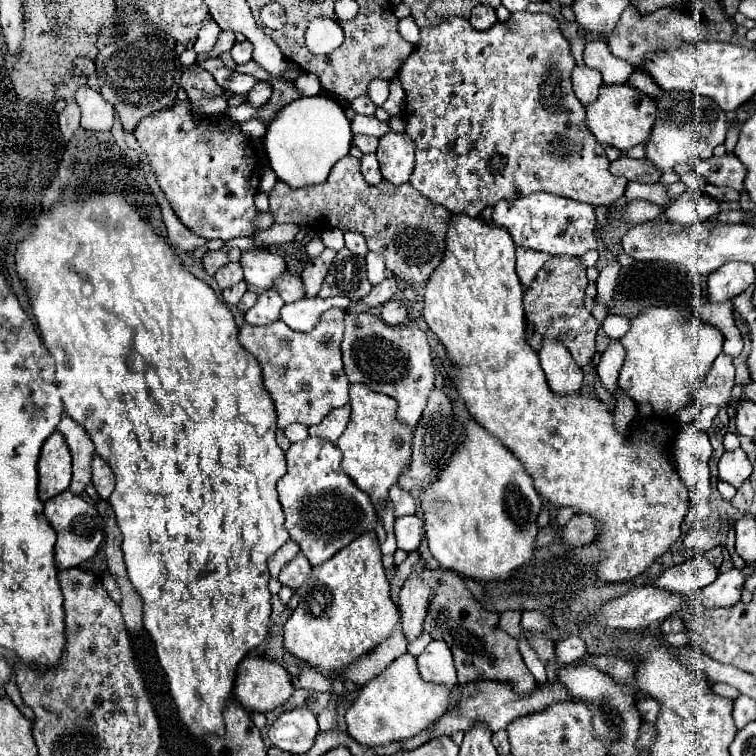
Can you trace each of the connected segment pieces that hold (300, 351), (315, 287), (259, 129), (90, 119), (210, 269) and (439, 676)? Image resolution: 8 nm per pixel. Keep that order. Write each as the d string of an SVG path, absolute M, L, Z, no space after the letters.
M330 308L310 332L296 332L282 320L268 326L244 324L240 328L240 344L244 350L256 356L258 364L262 366L262 382L274 400L278 428L286 428L294 422L304 426L318 424L330 410L348 404L350 382L340 356L344 316L346 312L342 308Z
M324 250L316 260L310 260L306 264L306 268L302 270L300 278L302 278L302 284L304 284L304 290L306 290L306 296L312 298L320 292L320 286L328 274L328 266L332 264L336 252L334 250Z
M256 118L246 120L246 122L240 124L240 130L242 130L244 136L264 136L264 128L266 128L266 126L260 124Z
M82 86L76 92L76 102L82 110L82 128L92 132L104 132L112 128L114 106L106 102L96 90Z
M222 248L222 250L216 250L216 252L206 252L202 256L202 266L204 270L214 276L214 272L228 264L228 262L238 262L240 260L240 250L238 248Z
M432 640L426 650L418 656L418 668L426 682L434 684L456 684L456 670L452 662L452 652L446 642Z

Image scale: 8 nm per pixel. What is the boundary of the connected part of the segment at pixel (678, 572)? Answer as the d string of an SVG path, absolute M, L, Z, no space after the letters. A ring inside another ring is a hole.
M696 556L660 574L656 586L662 590L670 590L672 594L684 594L688 598L694 598L702 588L712 584L716 576L718 570L712 566L712 562L708 562L704 556Z

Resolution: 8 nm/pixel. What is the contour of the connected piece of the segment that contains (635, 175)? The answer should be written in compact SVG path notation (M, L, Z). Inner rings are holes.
M626 154L620 156L618 160L610 162L610 172L614 176L624 176L626 180L646 182L646 184L654 184L662 176L662 172L658 168L654 168L648 160L634 160L634 158L628 158Z

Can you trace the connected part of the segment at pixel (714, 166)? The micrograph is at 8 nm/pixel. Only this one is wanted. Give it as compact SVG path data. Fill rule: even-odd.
M734 154L712 156L710 160L702 160L700 174L704 174L714 186L730 186L738 192L744 190L746 166Z

